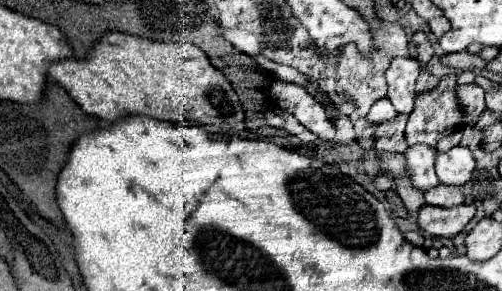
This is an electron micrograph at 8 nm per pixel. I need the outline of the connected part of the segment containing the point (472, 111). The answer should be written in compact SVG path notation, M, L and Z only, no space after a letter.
M476 83L458 85L458 101L462 101L462 109L466 109L466 121L472 123L486 109L484 105L484 89Z

